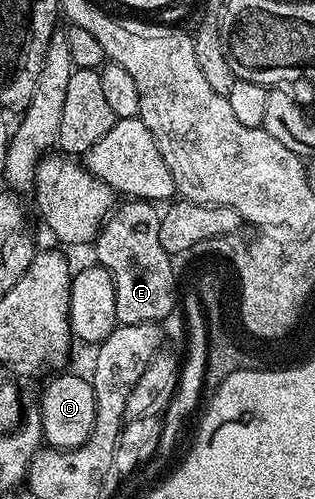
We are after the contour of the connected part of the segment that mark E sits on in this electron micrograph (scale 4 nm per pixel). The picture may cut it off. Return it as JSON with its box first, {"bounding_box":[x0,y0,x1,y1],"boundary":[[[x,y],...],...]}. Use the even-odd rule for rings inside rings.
{"bounding_box":[94,202,174,325],"boundary":[[[153,202],[123,203],[103,222],[94,239],[95,259],[114,278],[116,316],[121,325],[161,323],[174,310],[174,266],[172,255],[160,244],[160,210]]]}

